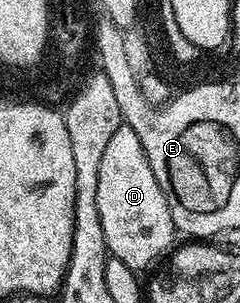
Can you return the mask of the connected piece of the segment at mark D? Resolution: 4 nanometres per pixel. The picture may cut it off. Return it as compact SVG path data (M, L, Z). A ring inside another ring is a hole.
M125 123L119 126L116 134L112 134L104 149L100 178L96 182L96 210L100 210L100 226L104 226L107 253L132 269L143 270L157 256L165 257L175 243L176 229L164 190L160 190L160 182L156 182L152 166L148 166L148 154L144 154L136 130Z

